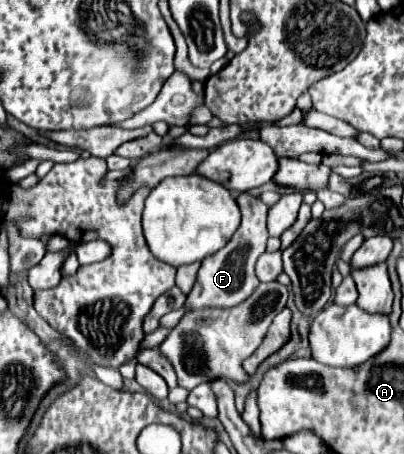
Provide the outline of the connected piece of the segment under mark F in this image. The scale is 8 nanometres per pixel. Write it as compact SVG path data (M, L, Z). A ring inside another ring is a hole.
M243 192L237 196L237 204L241 208L241 226L237 228L237 232L233 234L233 238L215 254L207 256L201 262L195 286L191 288L191 292L187 294L187 300L181 308L171 310L169 314L165 314L159 322L161 328L175 328L177 322L183 318L183 314L187 314L189 310L197 310L197 308L233 308L237 304L241 304L243 300L247 300L251 296L251 292L259 286L259 280L255 276L255 262L257 258L265 252L267 246L267 206Z

